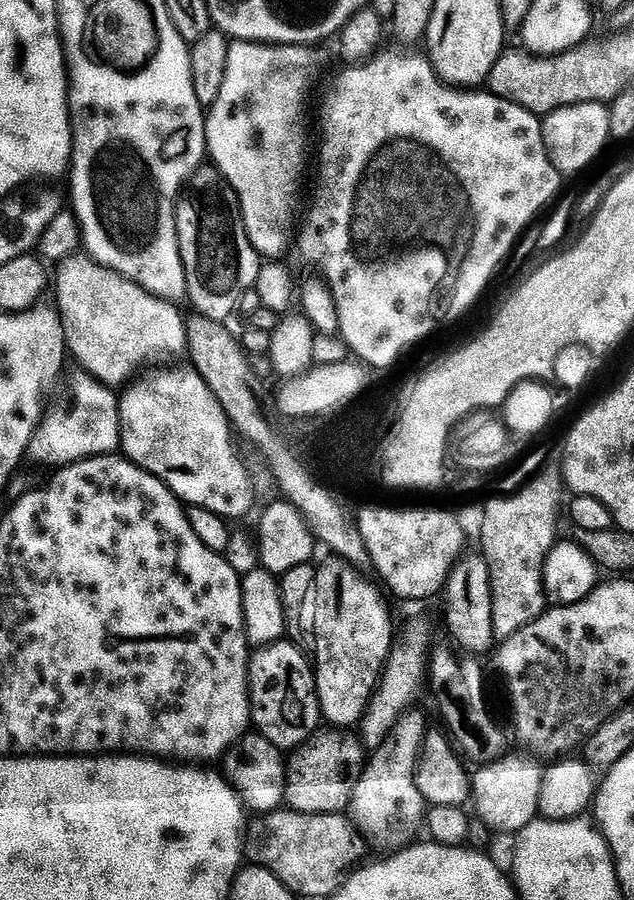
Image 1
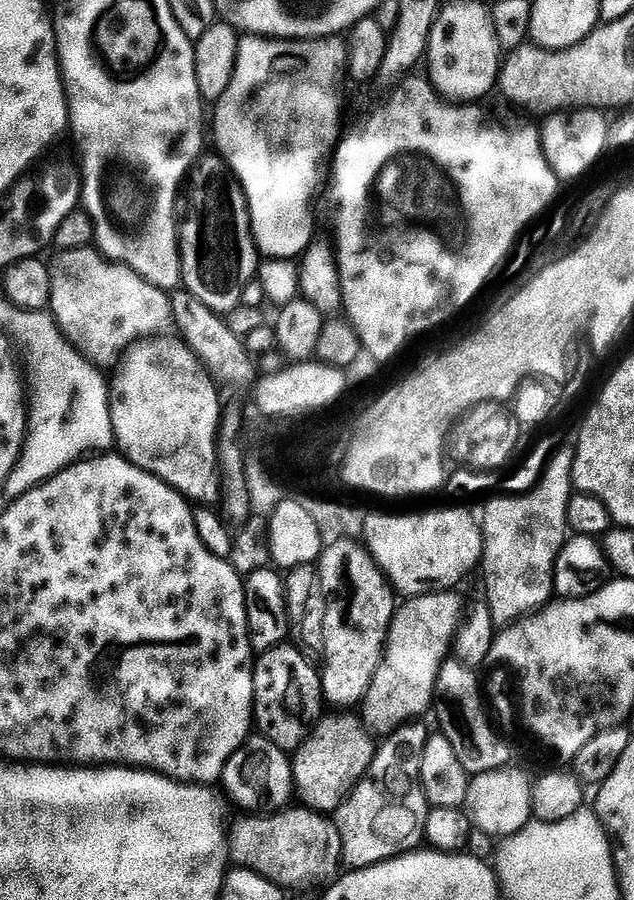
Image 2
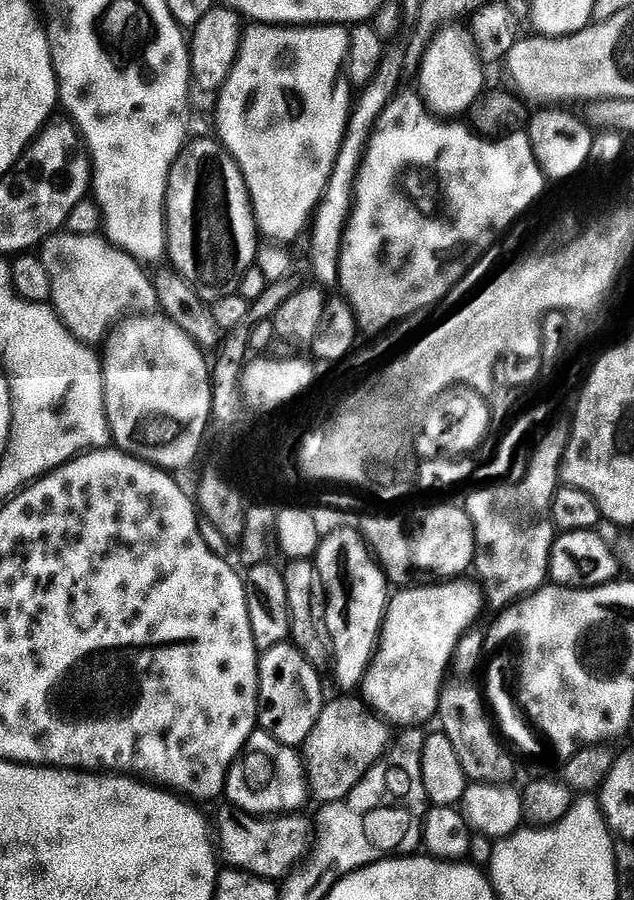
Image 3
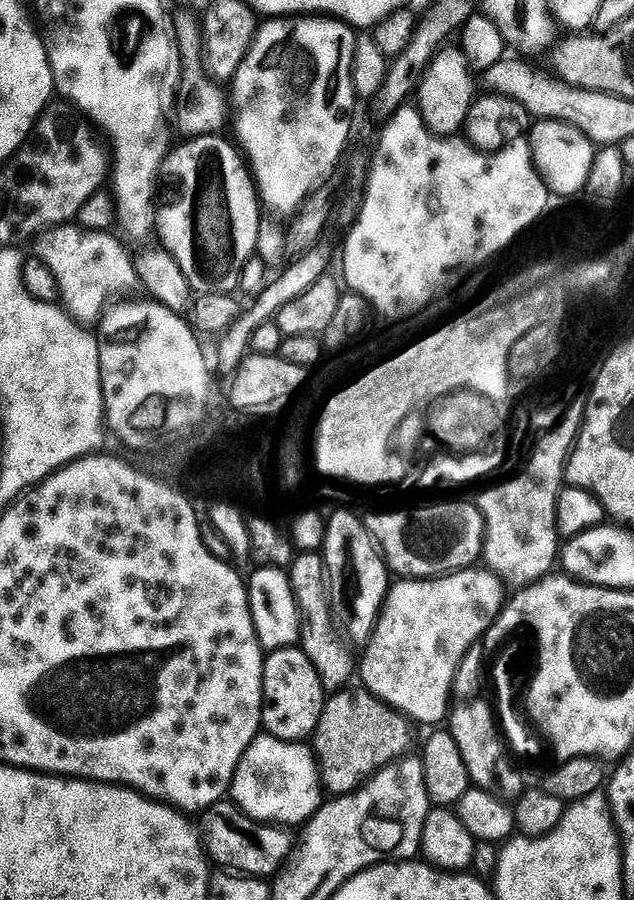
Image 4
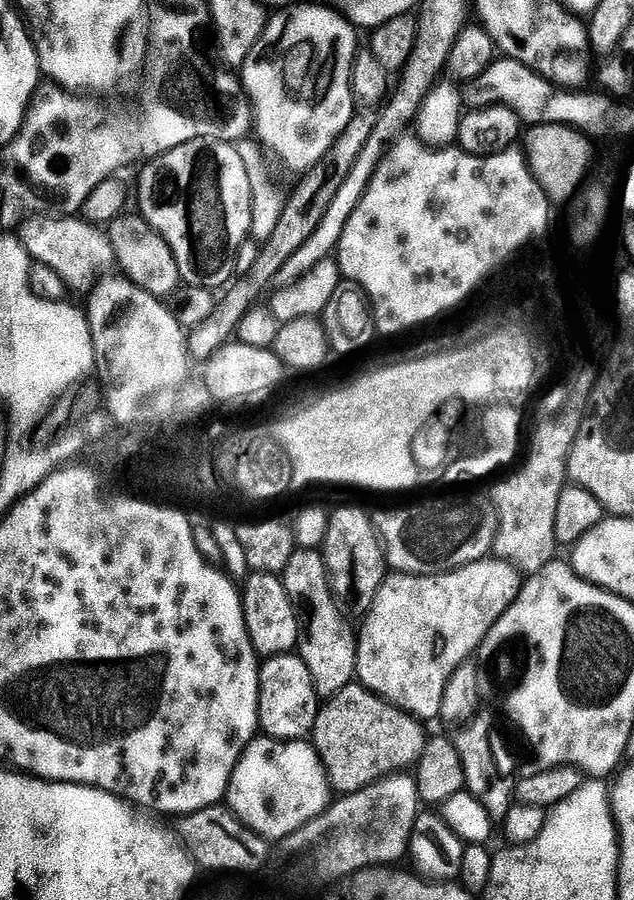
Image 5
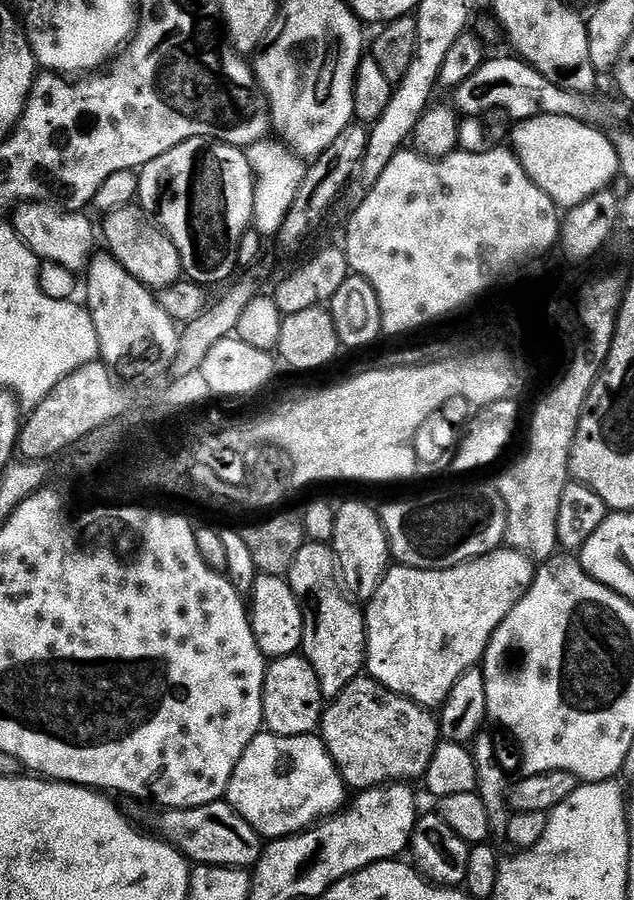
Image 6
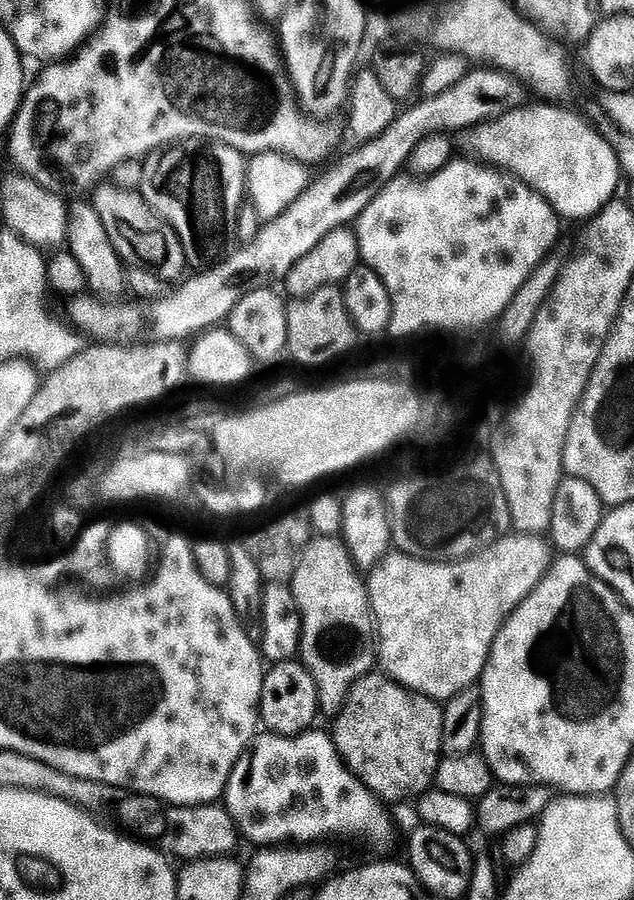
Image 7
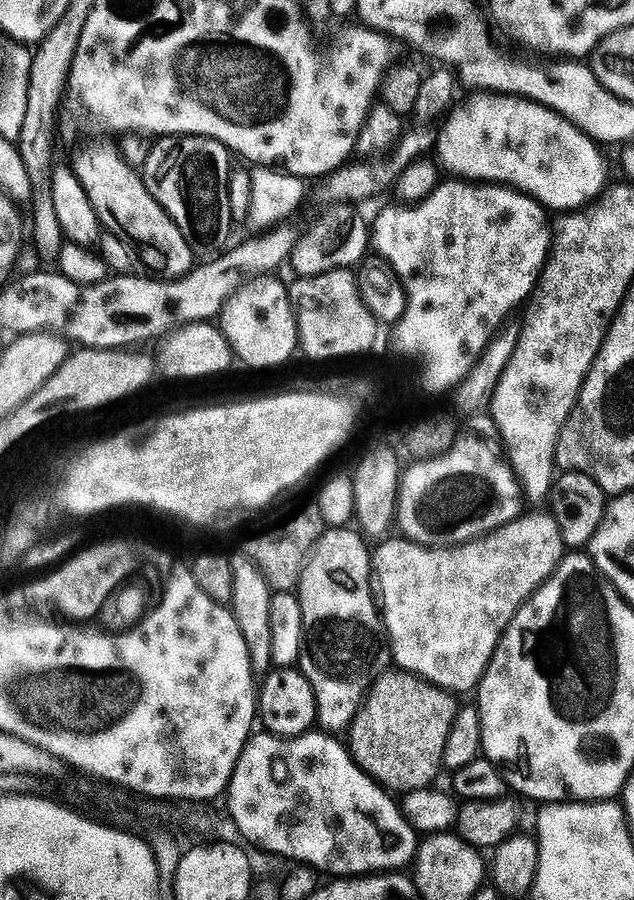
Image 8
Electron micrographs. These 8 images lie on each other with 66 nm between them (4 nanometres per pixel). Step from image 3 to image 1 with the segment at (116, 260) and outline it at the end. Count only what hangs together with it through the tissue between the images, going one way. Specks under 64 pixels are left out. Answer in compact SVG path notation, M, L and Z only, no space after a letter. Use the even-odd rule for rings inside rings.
M77 254L66 258L60 264L55 265L54 268L54 284L60 287L60 304L58 303L59 311L62 313L62 318L66 323L66 339L68 341L68 352L85 368L87 375L91 379L105 385L105 386L117 386L116 384L124 384L144 363L147 362L151 356L164 356L167 352L184 352L188 347L188 329L186 327L185 317L180 317L180 312L175 303L166 301L158 296L152 296L144 288L139 288L137 284L132 280L125 279L124 276L117 275L116 272L109 271L108 268L101 267L97 264L91 256L87 254Z

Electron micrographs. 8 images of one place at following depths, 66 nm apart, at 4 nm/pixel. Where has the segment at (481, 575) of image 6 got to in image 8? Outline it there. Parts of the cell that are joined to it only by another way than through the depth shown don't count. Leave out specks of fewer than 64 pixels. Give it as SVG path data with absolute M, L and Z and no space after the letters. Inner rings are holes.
M521 514L483 538L455 548L423 548L413 540L392 539L385 538L375 545L372 575L395 667L453 694L479 689L484 671L490 666L510 622L520 607L551 578L566 555L558 522L551 514Z

